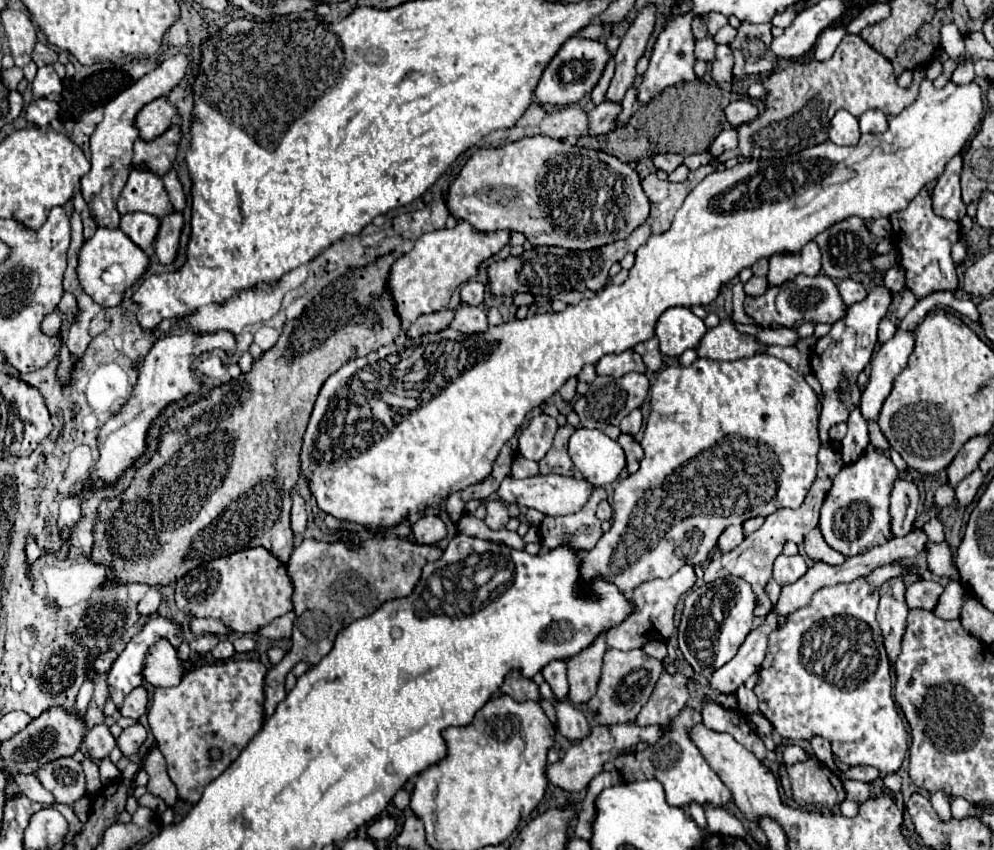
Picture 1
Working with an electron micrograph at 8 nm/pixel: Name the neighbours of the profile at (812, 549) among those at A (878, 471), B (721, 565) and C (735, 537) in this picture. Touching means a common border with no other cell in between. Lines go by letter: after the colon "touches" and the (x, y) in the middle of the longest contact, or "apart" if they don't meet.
A: touches (828, 544)
B: touches (806, 535)
C: apart

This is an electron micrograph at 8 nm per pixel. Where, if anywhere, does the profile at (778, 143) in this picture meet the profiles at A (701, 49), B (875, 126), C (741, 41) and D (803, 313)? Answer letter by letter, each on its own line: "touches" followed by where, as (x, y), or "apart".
A: apart
B: touches (875, 108)
C: touches (768, 73)
D: apart

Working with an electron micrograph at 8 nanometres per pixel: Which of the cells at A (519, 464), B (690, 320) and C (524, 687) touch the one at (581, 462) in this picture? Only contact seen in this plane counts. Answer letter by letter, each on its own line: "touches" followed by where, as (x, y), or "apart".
A: apart
B: apart
C: apart

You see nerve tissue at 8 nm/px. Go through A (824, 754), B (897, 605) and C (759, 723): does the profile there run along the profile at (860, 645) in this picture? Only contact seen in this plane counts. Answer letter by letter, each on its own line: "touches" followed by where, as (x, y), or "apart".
A: touches (817, 736)
B: touches (877, 608)
C: touches (767, 719)

